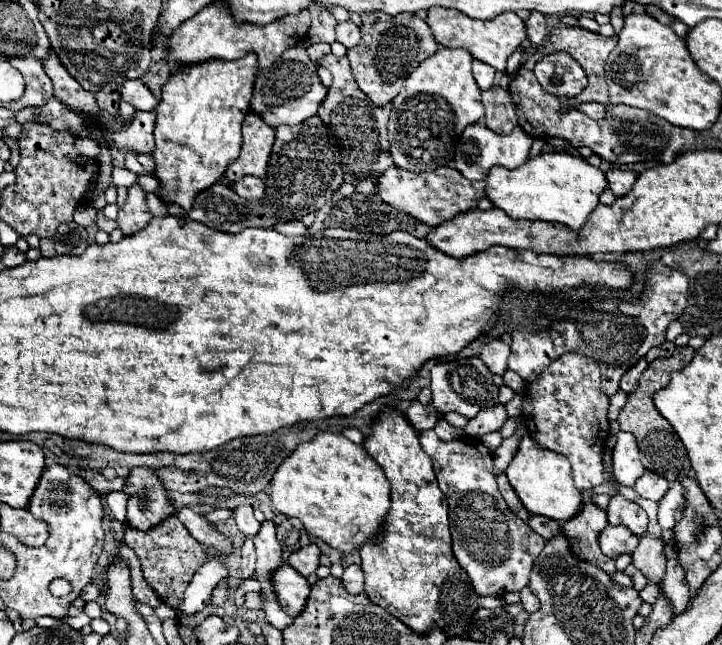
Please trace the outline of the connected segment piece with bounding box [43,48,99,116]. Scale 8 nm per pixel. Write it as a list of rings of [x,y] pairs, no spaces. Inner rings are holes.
[[[49,48],[49,54],[47,54],[43,66],[45,66],[45,72],[49,74],[49,78],[53,80],[55,98],[65,102],[69,108],[81,110],[85,116],[97,114],[99,108],[97,108],[93,94],[83,90],[81,84],[67,72],[67,68],[61,64],[61,60],[53,48]]]

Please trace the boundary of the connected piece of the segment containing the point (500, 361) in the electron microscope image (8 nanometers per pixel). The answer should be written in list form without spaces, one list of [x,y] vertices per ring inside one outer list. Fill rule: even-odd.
[[[493,338],[481,346],[479,358],[487,364],[493,374],[503,374],[507,370],[507,358],[511,354],[511,346],[501,338]]]

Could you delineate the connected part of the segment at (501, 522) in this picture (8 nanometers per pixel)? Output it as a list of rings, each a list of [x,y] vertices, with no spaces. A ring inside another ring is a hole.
[[[435,430],[419,434],[423,450],[433,458],[435,476],[441,492],[449,502],[449,524],[453,538],[453,554],[467,572],[473,590],[479,596],[499,596],[519,592],[529,584],[533,560],[543,550],[545,540],[535,534],[527,522],[517,518],[505,504],[495,476],[493,456],[479,438],[463,436],[451,442],[437,438]]]

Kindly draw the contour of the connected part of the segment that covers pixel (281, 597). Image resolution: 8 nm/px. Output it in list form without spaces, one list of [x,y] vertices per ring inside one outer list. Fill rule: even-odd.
[[[289,562],[275,568],[271,574],[271,586],[275,592],[275,598],[279,606],[289,614],[297,616],[303,610],[303,604],[309,596],[309,582],[305,576],[301,576]]]

